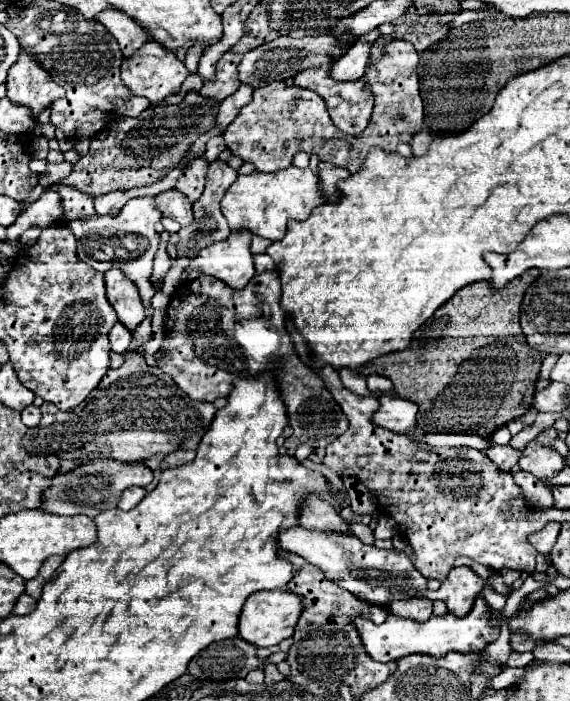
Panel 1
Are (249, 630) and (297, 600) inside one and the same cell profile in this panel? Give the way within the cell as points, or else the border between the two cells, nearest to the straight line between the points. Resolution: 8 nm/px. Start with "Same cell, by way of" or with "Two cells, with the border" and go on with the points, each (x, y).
Same cell, by way of (271, 613)

